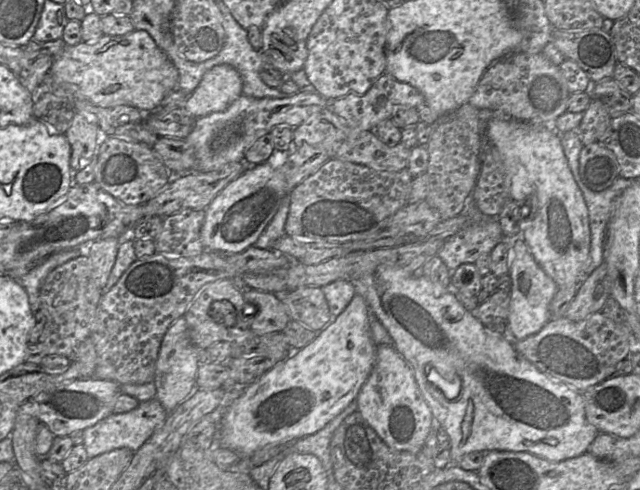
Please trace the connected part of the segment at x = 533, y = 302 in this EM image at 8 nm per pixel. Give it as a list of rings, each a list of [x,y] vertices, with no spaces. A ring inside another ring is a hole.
[[[513,238],[511,247],[508,272],[511,277],[510,308],[506,322],[508,337],[517,342],[539,332],[552,319],[550,304],[558,285],[537,263],[523,238]]]

